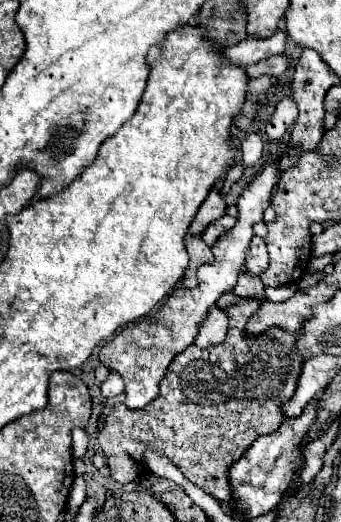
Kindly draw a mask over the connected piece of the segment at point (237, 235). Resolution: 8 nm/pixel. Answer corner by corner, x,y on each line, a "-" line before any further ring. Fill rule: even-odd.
270,163
264,167
264,171
242,191
242,195
238,197
238,221
236,227
224,235
224,239
220,239
220,243
212,245
212,251
216,255
216,263
212,265
202,265
198,269
198,285
194,289
186,289
186,287
178,287
170,293
168,299
162,301
162,305
158,305
150,317
144,317
136,323
128,323
124,329
120,329
102,349
100,349
100,361
118,371
126,383
126,401
124,405
128,409
142,409
146,407
150,401
156,399
156,395
160,393
160,381
164,379
168,365
172,363
172,359
182,353
188,345
194,343
200,325
204,323
204,319
208,317
208,309
216,303
216,299
220,295
224,295
226,291
232,291
236,285
236,279
242,271
244,265
244,257
246,257
246,249
248,243
252,239
252,225
262,221
262,213
264,209
270,205
270,195
272,189
276,185
278,179
278,163

